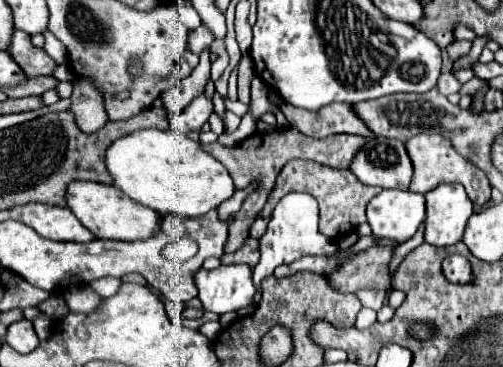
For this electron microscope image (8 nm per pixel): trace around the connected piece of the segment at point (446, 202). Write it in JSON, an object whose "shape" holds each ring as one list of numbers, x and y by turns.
{"shape":[[441,184,425,194,425,242,433,246,451,246,463,238,473,204,461,184]]}

